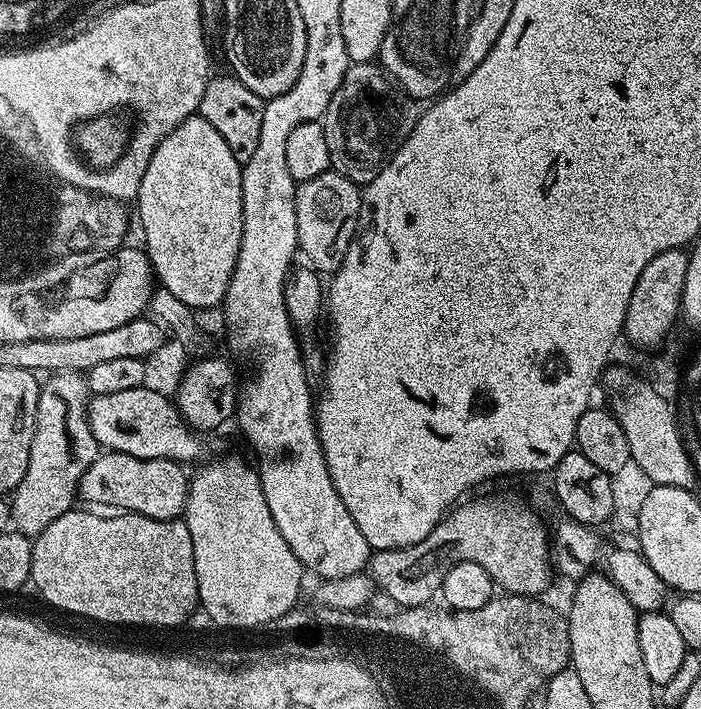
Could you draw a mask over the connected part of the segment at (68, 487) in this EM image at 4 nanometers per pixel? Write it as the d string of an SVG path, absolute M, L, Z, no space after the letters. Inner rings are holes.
M54 372L40 385L34 442L30 442L30 462L26 474L10 497L12 528L34 538L62 514L73 511L80 491L80 479L102 449L96 443L88 421L90 393L85 373Z

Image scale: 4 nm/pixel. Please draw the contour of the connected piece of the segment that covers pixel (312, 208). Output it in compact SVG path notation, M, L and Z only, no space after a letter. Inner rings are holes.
M326 171L318 174L316 178L301 181L297 185L295 196L295 226L298 231L298 250L302 256L306 256L307 262L319 273L334 274L344 261L346 250L349 249L359 229L360 208L363 195L359 185L346 178L340 172Z

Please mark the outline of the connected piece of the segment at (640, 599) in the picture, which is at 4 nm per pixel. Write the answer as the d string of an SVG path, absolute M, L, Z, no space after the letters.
M564 518L561 521L561 524L554 528L554 535L550 540L554 553L554 568L561 577L583 578L597 572L609 576L614 581L618 590L622 590L622 594L630 598L637 613L659 612L665 607L670 596L669 589L662 582L662 578L654 574L644 556L634 550L616 548L603 535L600 537L596 533L599 531L593 530L587 524L580 524L571 518Z

